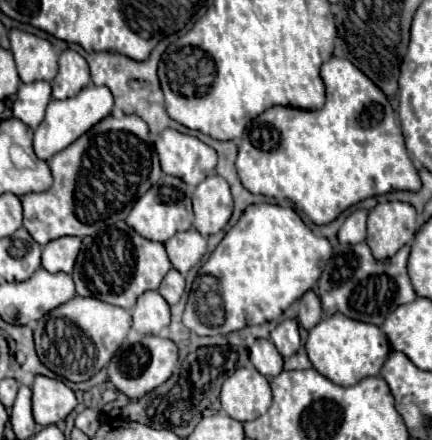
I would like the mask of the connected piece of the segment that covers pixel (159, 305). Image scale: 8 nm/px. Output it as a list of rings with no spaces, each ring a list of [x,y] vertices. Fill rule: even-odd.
[[[145,292],[133,306],[133,330],[139,334],[159,334],[169,324],[169,304],[157,292]]]

